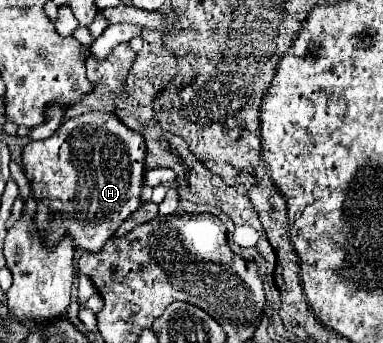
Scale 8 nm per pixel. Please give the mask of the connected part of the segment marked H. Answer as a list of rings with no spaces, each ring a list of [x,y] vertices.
[[[93,111],[67,119],[51,137],[43,141],[31,141],[23,149],[23,169],[37,201],[35,225],[41,235],[41,243],[53,247],[69,233],[73,247],[89,253],[99,253],[121,227],[121,223],[127,221],[143,203],[141,187],[145,177],[145,141],[139,133],[125,127],[115,113]]]

